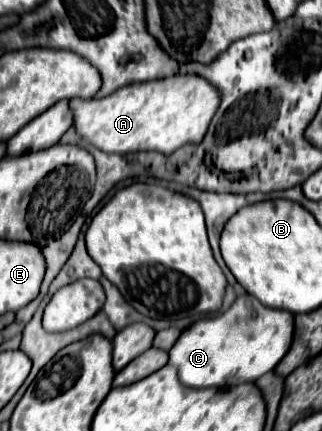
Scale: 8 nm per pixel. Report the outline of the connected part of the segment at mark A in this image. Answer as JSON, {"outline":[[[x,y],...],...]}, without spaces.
{"outline":[[[176,74],[170,78],[128,84],[104,98],[70,100],[76,132],[96,148],[116,154],[138,150],[172,154],[180,144],[200,144],[218,104],[218,88],[196,74]]]}

